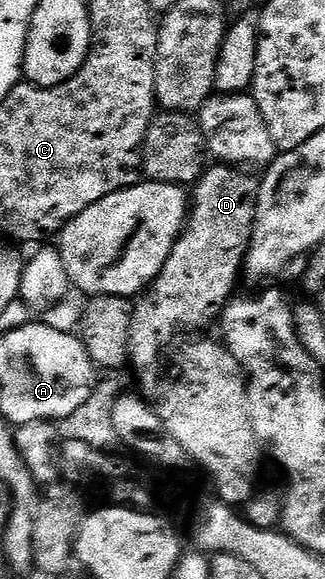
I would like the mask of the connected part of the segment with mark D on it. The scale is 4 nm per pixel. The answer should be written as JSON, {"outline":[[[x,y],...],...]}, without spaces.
{"outline":[[[224,164],[212,166],[212,170],[211,167],[204,169],[193,187],[187,225],[175,241],[173,252],[169,252],[169,260],[165,260],[159,275],[131,311],[127,356],[130,369],[135,369],[138,389],[147,396],[160,393],[163,349],[174,340],[175,333],[178,330],[203,330],[210,322],[218,323],[236,293],[235,285],[241,282],[260,183],[251,175],[254,173],[246,169]]]}

